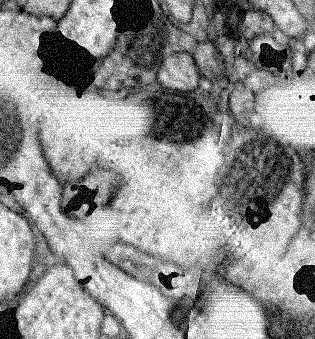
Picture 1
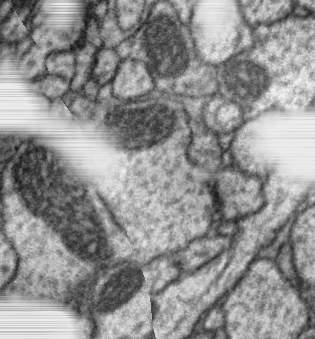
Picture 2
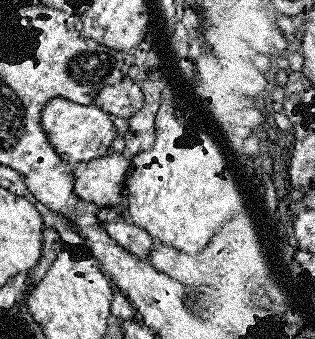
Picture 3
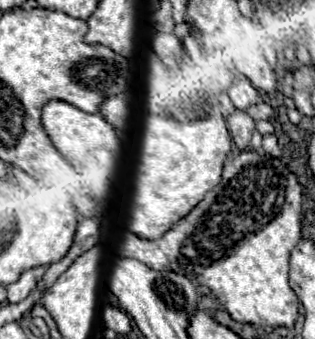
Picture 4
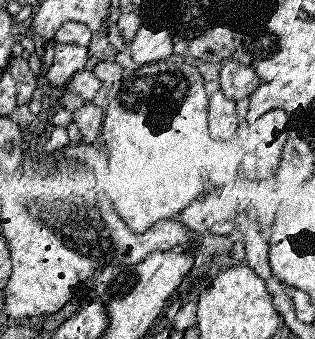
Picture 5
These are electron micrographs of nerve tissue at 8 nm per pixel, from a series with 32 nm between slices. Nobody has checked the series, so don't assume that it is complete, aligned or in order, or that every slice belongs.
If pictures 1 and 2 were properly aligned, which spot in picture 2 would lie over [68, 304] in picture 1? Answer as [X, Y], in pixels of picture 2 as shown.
[255, 298]

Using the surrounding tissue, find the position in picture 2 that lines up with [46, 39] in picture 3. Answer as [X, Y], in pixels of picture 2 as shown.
[286, 49]

